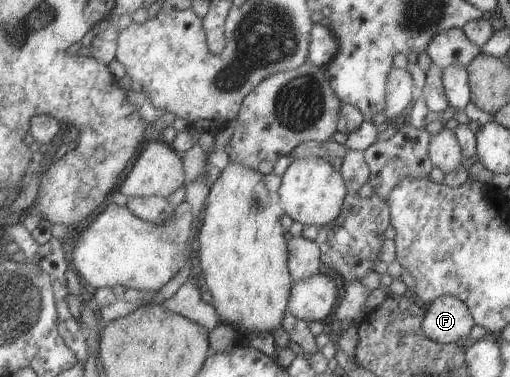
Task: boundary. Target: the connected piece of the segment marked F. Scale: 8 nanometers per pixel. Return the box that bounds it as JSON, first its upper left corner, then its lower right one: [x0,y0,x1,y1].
[422,295,475,343]

